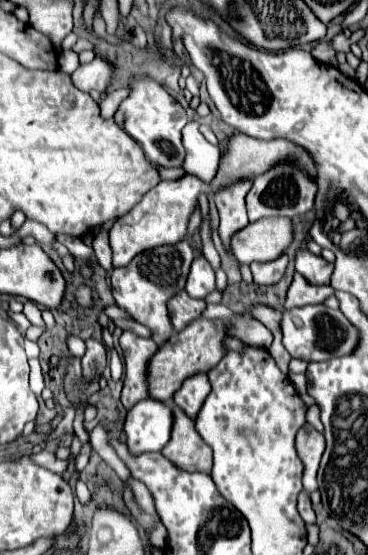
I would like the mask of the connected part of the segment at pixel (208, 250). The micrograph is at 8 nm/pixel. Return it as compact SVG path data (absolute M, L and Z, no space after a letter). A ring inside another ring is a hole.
M205 218L205 222L203 222L201 236L203 236L203 256L213 266L213 270L219 270L221 268L221 258L219 258L219 252L215 250L215 246L211 244L211 238L209 238L209 218Z

